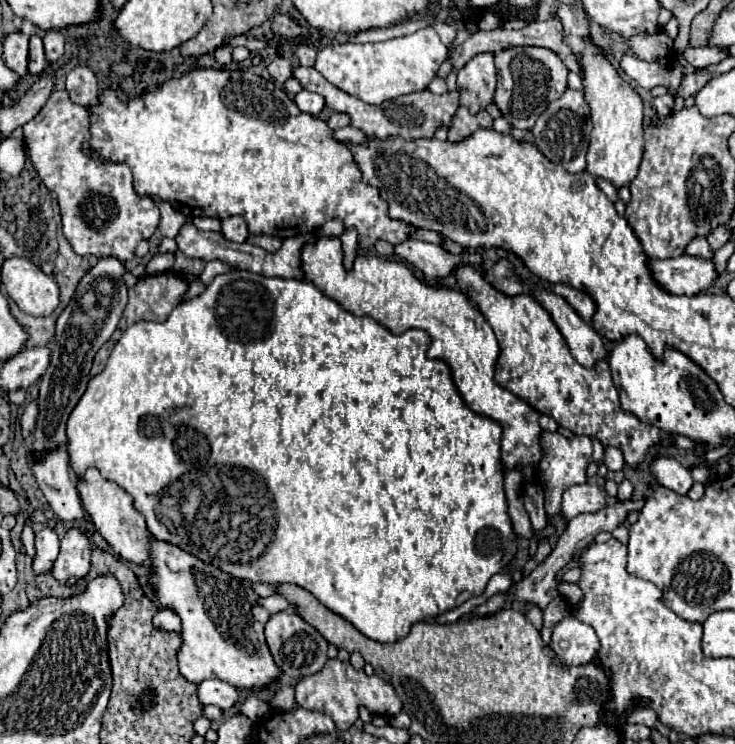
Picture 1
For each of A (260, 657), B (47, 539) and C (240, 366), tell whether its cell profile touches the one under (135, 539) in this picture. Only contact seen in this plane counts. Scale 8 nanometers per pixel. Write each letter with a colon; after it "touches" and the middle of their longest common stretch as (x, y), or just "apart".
A: touches (150, 552)
B: apart
C: touches (125, 492)

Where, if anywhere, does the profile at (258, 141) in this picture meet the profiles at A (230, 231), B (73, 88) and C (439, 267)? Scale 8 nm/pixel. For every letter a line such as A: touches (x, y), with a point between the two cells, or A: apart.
A: touches (241, 218)
B: touches (98, 101)
C: touches (401, 242)

